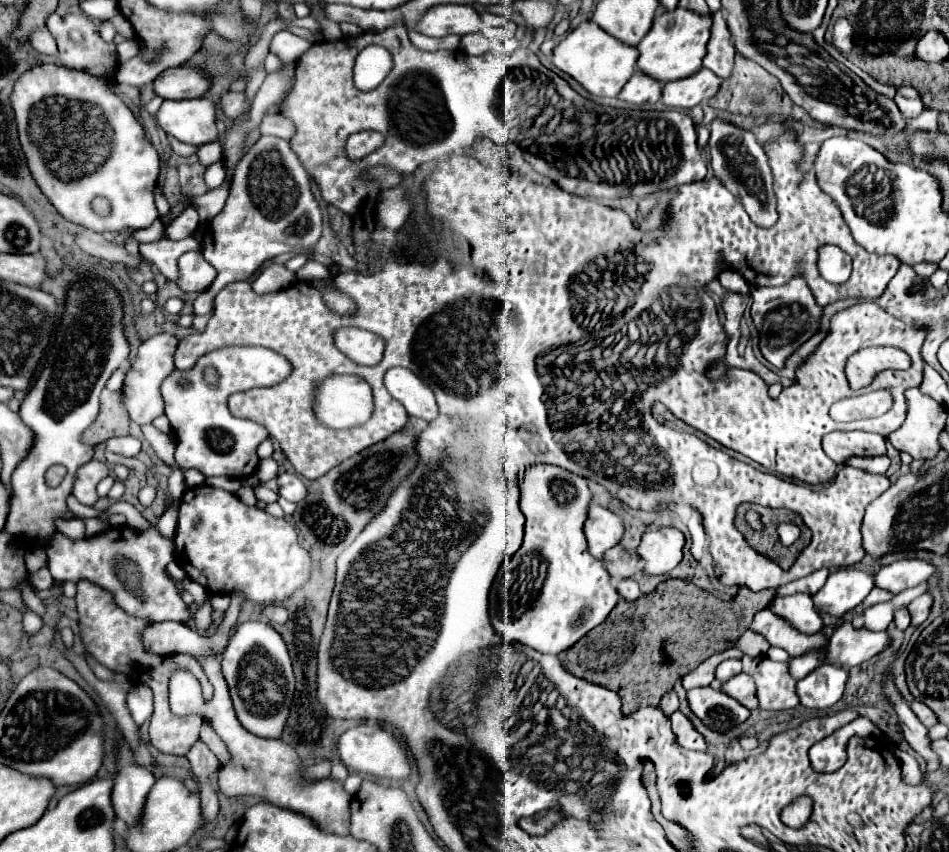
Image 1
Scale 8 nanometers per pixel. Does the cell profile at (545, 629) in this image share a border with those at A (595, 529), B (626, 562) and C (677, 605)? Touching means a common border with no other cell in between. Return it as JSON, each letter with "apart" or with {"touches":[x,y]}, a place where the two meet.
{"A":{"touches":[586,538]},"B":{"touches":[607,571]},"C":{"touches":[591,629]}}

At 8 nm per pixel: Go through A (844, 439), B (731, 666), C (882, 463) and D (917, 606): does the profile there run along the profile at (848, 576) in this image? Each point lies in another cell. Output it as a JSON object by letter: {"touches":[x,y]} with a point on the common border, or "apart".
{"A":"apart","B":"apart","C":"apart","D":"apart"}

